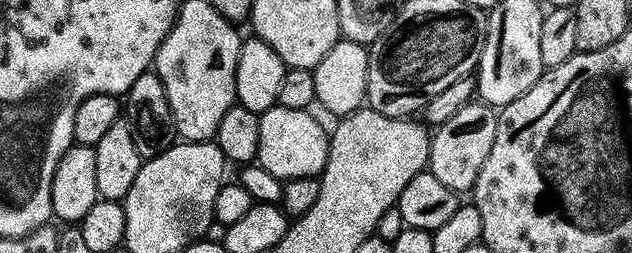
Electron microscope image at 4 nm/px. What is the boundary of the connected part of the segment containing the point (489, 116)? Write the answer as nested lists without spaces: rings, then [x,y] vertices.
[[[481,100],[468,102],[466,106],[459,108],[459,112],[451,116],[451,120],[432,131],[428,173],[433,174],[440,184],[445,184],[453,191],[472,191],[479,176],[479,168],[483,168],[487,156],[491,156],[491,144],[495,144],[498,117],[498,111]]]

